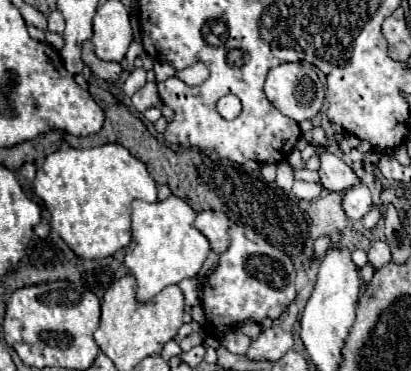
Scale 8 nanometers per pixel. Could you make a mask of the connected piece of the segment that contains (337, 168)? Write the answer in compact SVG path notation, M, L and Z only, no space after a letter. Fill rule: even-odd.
M325 151L325 155L321 155L321 167L319 167L319 177L325 189L329 191L343 191L349 189L351 185L355 185L357 181L349 181L349 177L357 177L351 167L347 167L337 155L333 155L331 151Z

